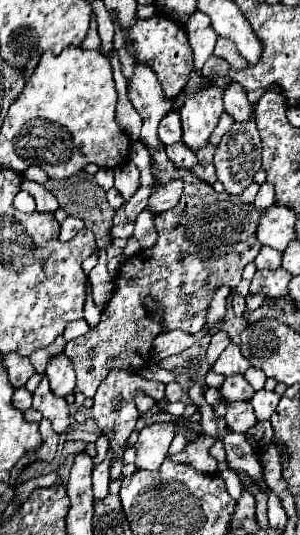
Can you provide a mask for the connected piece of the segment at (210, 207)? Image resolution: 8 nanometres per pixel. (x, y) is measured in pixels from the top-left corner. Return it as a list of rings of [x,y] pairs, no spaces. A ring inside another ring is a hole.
[[[164,152],[154,154],[154,178],[158,184],[166,184],[174,178],[184,180],[184,194],[176,208],[156,214],[158,244],[142,250],[126,260],[118,278],[112,300],[102,312],[102,320],[96,328],[90,328],[84,336],[70,340],[64,354],[74,362],[78,388],[84,396],[92,398],[100,382],[112,368],[136,372],[150,360],[152,340],[168,330],[200,332],[206,324],[206,308],[212,294],[222,288],[236,288],[242,270],[248,262],[254,262],[262,244],[256,238],[256,224],[266,212],[256,208],[254,202],[246,204],[240,196],[222,192],[216,194],[210,184],[196,180],[186,170],[178,170]],[[154,296],[162,306],[160,314],[148,312],[142,298]]]

